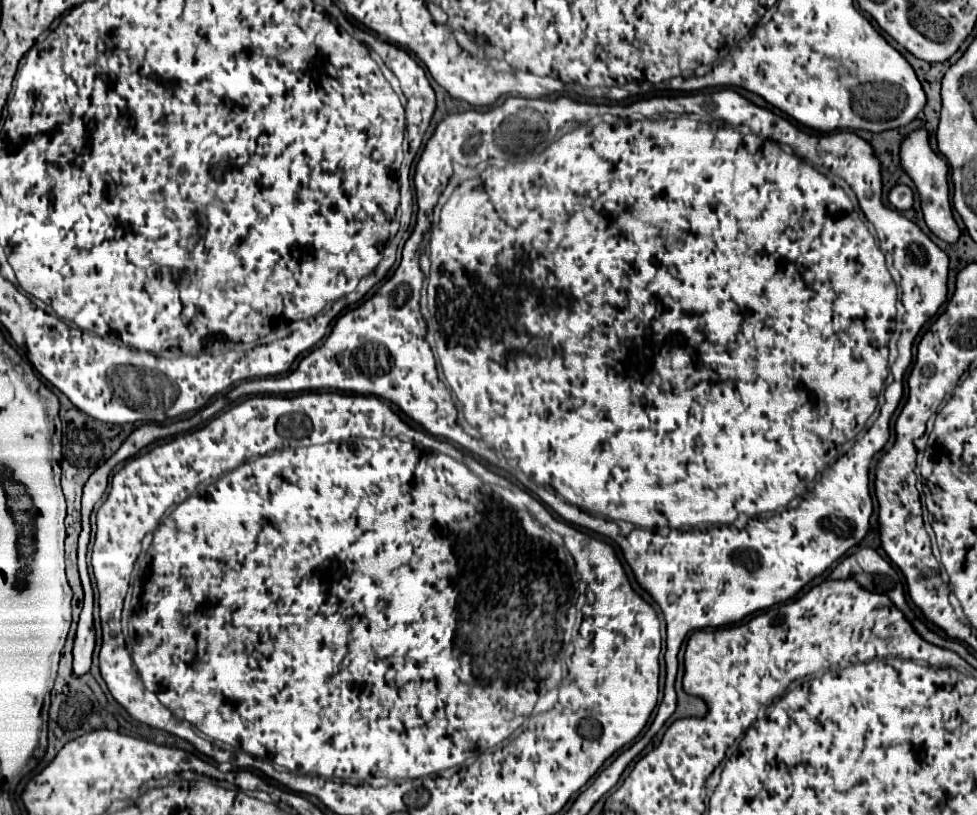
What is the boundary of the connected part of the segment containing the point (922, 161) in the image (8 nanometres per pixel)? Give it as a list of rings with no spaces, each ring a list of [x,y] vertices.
[[[913,130],[903,136],[901,148],[899,148],[899,158],[901,158],[901,168],[909,174],[913,184],[917,186],[919,192],[919,202],[923,210],[923,218],[927,228],[941,238],[947,244],[955,244],[959,240],[959,226],[953,220],[951,204],[949,204],[949,188],[947,188],[947,164],[945,160],[929,146],[929,132],[927,130]]]

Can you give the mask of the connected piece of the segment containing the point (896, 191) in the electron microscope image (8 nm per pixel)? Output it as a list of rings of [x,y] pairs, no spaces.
[[[893,186],[887,194],[887,200],[897,210],[909,210],[913,206],[913,192],[909,186]]]

